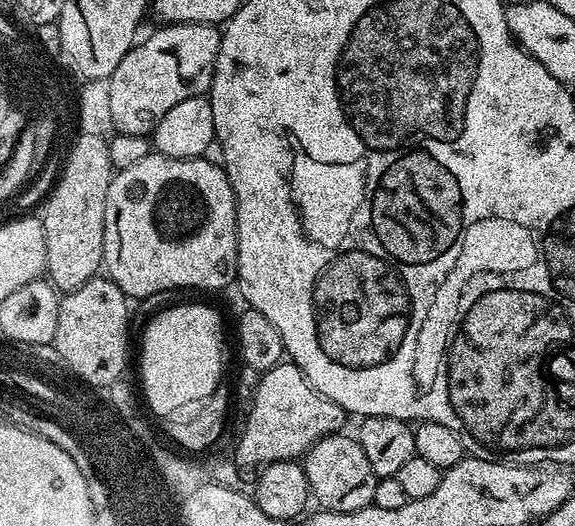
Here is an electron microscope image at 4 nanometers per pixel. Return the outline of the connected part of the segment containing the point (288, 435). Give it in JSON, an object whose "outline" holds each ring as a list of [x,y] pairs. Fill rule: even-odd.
{"outline":[[[291,361],[275,363],[255,382],[260,386],[256,407],[247,412],[248,425],[236,443],[234,454],[234,459],[241,468],[263,469],[278,461],[299,460],[307,455],[322,437],[345,430],[345,411],[334,401],[319,395],[295,363]]]}

